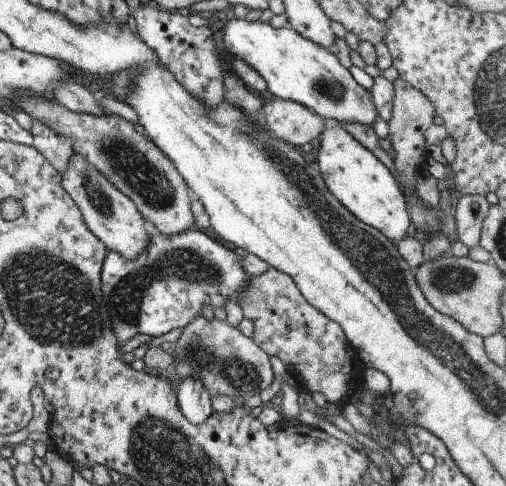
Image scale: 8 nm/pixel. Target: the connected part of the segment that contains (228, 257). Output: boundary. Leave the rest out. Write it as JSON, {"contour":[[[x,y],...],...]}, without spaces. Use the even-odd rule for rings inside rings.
{"contour":[[[197,227],[175,235],[163,235],[152,228],[150,230],[149,245],[143,247],[133,259],[123,259],[119,253],[107,250],[101,266],[101,295],[106,302],[111,331],[115,339],[122,343],[133,335],[159,337],[175,327],[189,325],[195,321],[195,317],[208,314],[213,307],[223,309],[226,301],[239,297],[239,291],[243,291],[250,276],[243,271],[233,251]]]}

